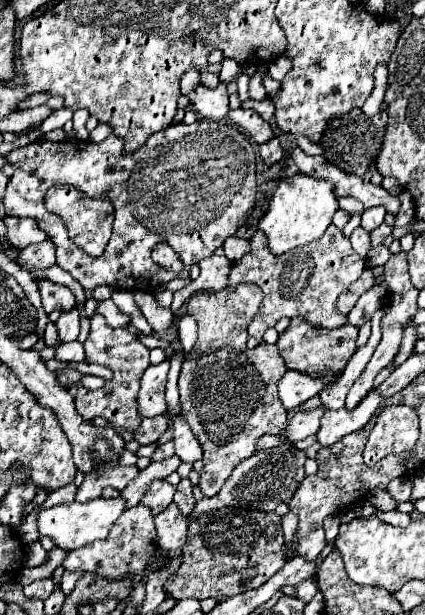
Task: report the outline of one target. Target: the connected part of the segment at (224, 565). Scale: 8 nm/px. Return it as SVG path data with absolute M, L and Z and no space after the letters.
M217 508L211 512L203 512L193 522L189 522L187 542L183 546L183 562L179 570L165 582L165 592L173 598L229 598L241 594L245 590L259 588L265 584L283 564L287 562L283 552L283 532L281 532L281 516L275 512L259 512L259 510L237 510L237 508Z

